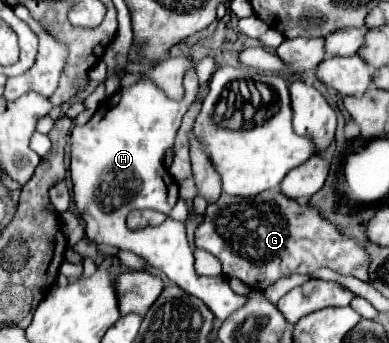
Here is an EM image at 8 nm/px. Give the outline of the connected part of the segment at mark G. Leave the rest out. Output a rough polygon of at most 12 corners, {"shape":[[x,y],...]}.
{"shape":[[278,189],[224,193],[196,247],[264,291],[320,267],[368,281],[364,247]]}

